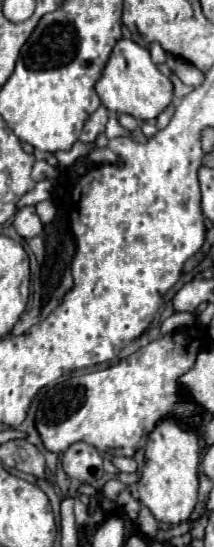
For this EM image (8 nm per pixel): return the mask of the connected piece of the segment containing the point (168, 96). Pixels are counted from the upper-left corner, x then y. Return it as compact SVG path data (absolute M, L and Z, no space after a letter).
M120 40L114 46L112 56L102 70L102 78L96 82L96 92L108 110L130 114L140 122L150 122L158 118L158 114L164 112L174 98L174 86L170 78L166 78L150 60L148 48L142 48L132 40Z

